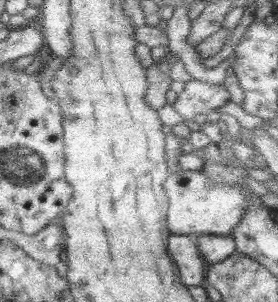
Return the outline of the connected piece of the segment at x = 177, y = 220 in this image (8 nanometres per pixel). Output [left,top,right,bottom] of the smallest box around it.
[164,167,249,238]

